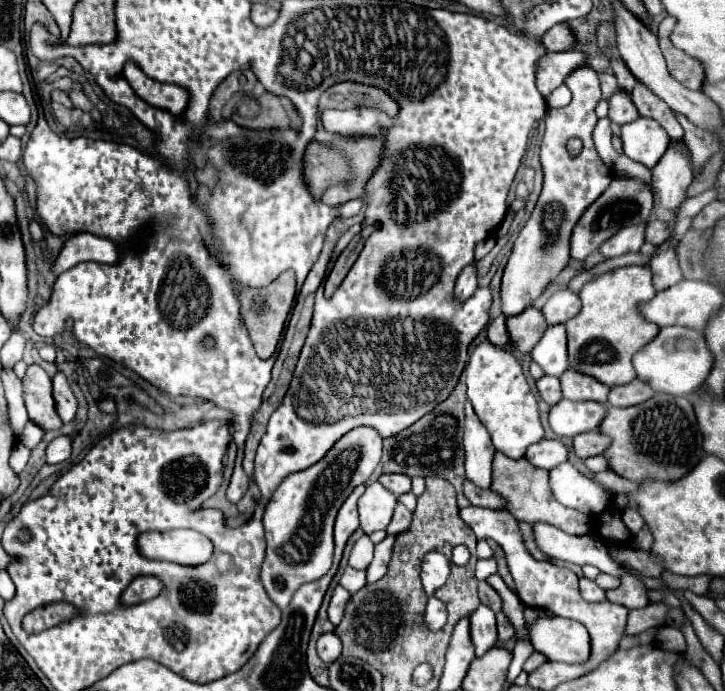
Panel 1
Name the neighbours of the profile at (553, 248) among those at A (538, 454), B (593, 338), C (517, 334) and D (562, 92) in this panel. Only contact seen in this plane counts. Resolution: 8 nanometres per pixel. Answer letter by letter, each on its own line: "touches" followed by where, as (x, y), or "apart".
A: apart
B: apart
C: touches (520, 312)
D: touches (570, 100)

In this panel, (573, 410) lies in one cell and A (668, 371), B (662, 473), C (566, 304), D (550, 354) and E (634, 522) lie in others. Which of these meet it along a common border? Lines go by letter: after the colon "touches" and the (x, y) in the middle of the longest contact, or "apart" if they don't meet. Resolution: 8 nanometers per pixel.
A: apart
B: touches (603, 416)
C: apart
D: apart
E: apart

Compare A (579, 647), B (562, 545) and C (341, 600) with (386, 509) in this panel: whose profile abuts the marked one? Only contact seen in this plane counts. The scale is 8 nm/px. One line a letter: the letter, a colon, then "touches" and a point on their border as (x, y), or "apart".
A: apart
B: apart
C: apart

